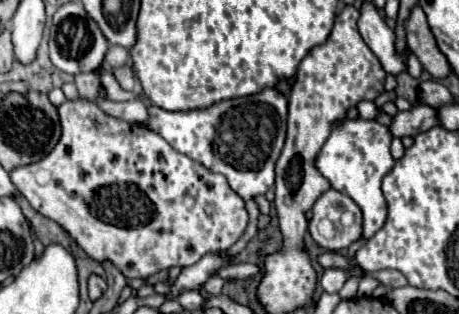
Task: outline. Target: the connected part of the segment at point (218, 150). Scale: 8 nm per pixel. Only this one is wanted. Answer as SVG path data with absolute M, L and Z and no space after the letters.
M265 89L257 95L219 101L209 109L201 109L193 113L169 113L165 109L157 109L155 105L149 105L149 121L145 125L155 133L159 133L165 141L169 141L173 149L203 163L207 169L225 175L231 189L247 201L257 195L263 195L273 185L275 161L283 149L285 131L287 131L287 99L277 89Z

